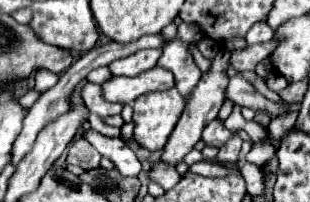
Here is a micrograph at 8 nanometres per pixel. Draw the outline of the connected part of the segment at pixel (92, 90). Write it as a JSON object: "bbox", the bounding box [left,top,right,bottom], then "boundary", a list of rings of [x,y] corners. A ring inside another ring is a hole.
{"bbox":[81,82,123,118],"boundary":[[[91,82],[83,84],[83,88],[81,88],[81,100],[89,108],[89,112],[99,114],[103,118],[113,116],[113,114],[121,114],[121,108],[123,108],[121,104],[109,104],[107,100],[101,100],[101,88],[99,88],[99,84],[91,84]]]}

